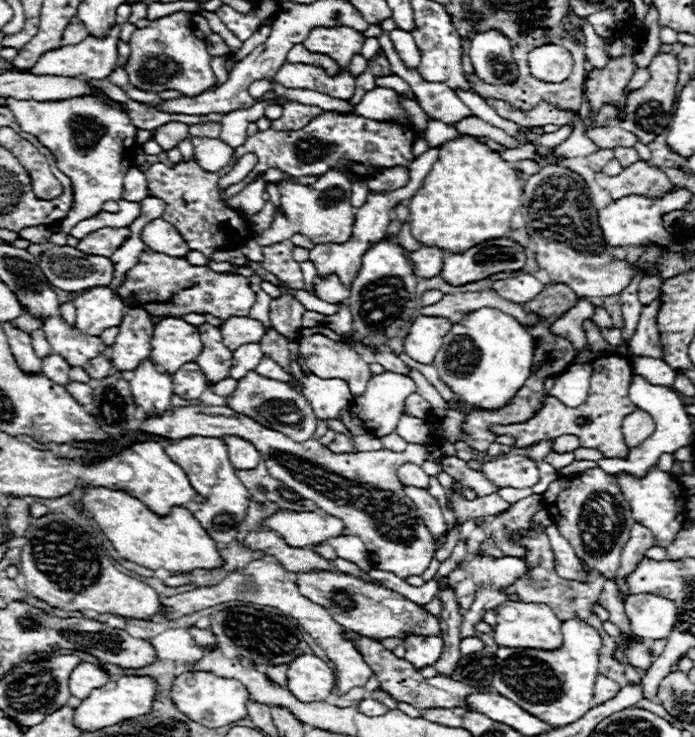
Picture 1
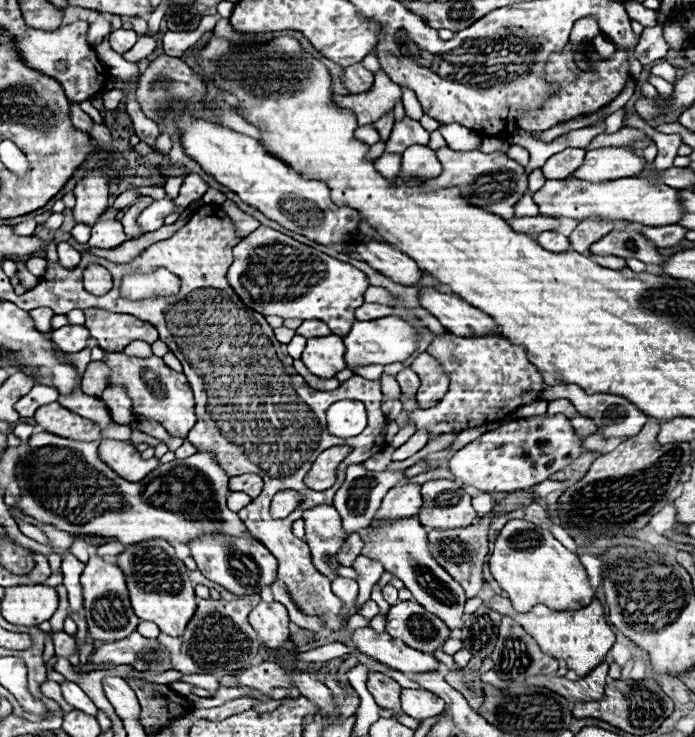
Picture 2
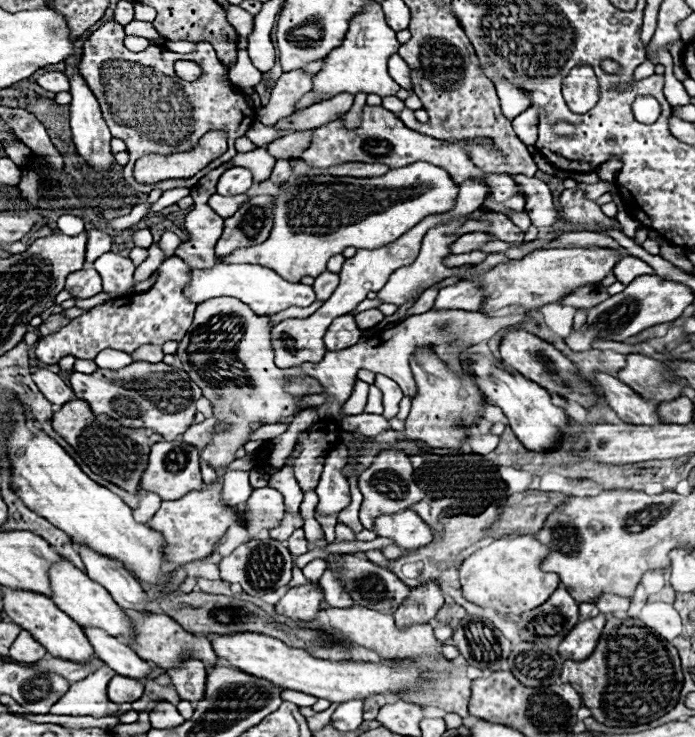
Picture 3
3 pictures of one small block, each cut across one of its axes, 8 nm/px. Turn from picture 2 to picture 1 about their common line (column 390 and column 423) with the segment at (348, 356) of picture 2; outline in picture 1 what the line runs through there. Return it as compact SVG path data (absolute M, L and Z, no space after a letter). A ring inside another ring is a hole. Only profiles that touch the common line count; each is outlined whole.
M438 316L414 318L410 334L404 342L406 354L416 362L430 364L432 358L426 358L426 356L436 356L436 352L442 346L442 340L450 328L452 328L452 322L448 318L438 318Z

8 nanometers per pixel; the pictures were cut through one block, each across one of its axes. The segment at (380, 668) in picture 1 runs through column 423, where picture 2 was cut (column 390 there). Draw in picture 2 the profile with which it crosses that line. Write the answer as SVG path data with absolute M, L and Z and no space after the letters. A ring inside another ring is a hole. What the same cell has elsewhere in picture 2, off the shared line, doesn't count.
M370 672L368 690L372 692L372 696L380 704L380 708L400 710L402 686L396 680L392 680L390 676L386 676L382 672Z

